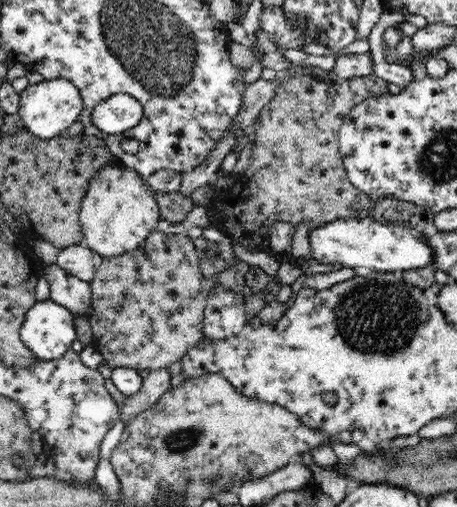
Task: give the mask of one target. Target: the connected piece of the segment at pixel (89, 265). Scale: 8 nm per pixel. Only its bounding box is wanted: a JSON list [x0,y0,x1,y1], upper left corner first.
[55,243,98,282]

